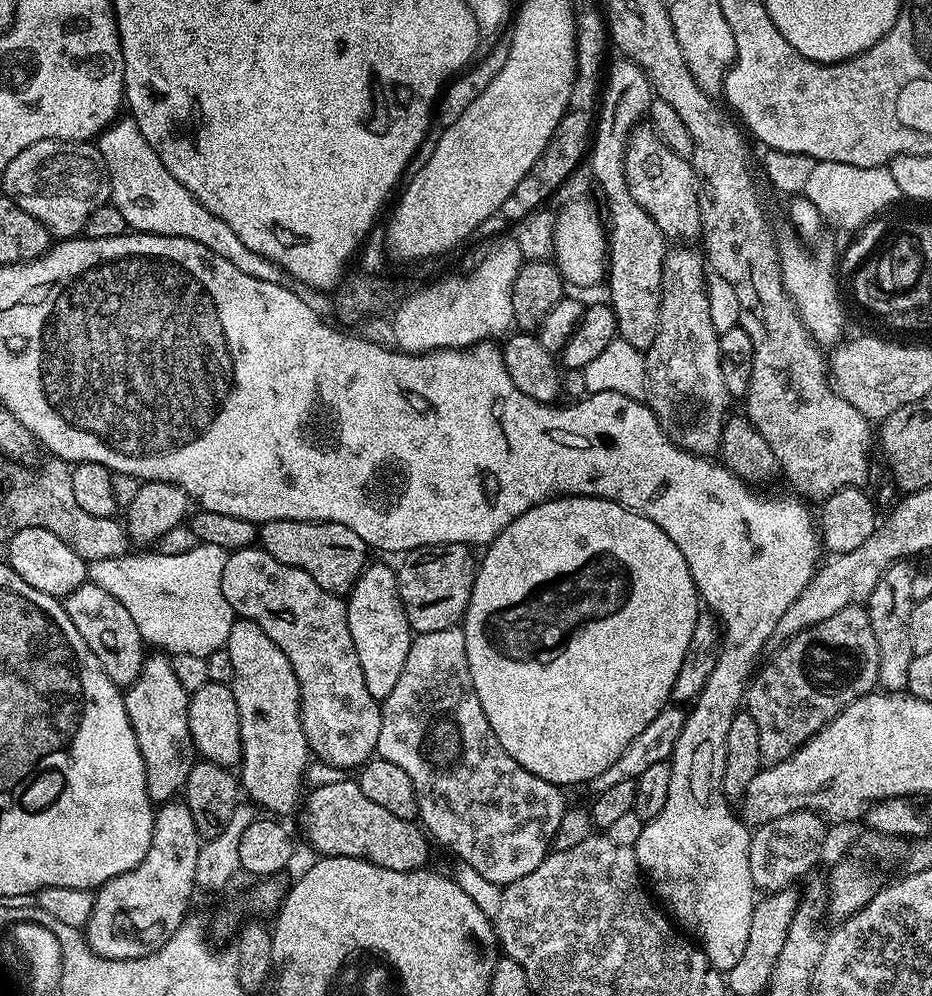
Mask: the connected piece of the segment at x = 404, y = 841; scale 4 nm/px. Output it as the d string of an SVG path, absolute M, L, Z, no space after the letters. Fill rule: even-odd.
M355 779L330 782L330 786L313 787L311 791L309 796L307 793L298 817L300 828L316 854L358 858L403 872L413 872L429 863L430 840L425 829L419 823L388 813L383 806L366 798Z

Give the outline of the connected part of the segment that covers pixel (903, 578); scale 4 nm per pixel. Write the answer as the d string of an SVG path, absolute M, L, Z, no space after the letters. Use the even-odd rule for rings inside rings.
M907 563L892 564L878 578L878 586L874 586L874 594L866 602L870 630L874 630L874 638L878 642L878 684L886 692L902 692L908 687L910 678L910 610L914 603L911 594L914 572L908 569Z

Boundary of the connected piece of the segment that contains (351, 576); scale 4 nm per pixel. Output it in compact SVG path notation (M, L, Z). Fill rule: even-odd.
M271 520L259 525L258 544L270 558L278 558L278 562L310 574L322 590L337 594L351 589L370 555L368 545L354 530L338 522L321 520Z

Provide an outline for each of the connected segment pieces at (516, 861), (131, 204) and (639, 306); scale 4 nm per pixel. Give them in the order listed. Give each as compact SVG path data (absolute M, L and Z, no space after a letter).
M457 626L413 635L410 654L406 654L406 666L402 666L402 675L398 677L394 690L390 690L388 697L381 703L380 717L382 726L378 730L375 755L386 762L394 762L394 766L402 766L402 770L406 770L406 774L414 782L414 790L418 798L419 823L435 843L437 840L442 847L449 848L462 863L469 864L482 879L489 880L492 884L500 884L499 886L507 886L518 878L526 878L526 874L530 874L534 866L538 866L547 858L552 848L552 839L558 830L558 822L562 822L562 814L566 810L564 796L560 793L563 792L561 785L551 784L530 774L530 770L518 766L518 762L514 762L514 758L510 758L510 754L502 750L502 742L498 742L494 730L490 730L490 722L486 722L482 702L478 702L478 694L474 690L474 678L470 678L470 662L466 658L466 638L463 627Z
M148 152L148 156L144 156L144 166L138 176L140 178L122 182L122 186L114 186L115 206L122 210L122 218L126 218L129 229L159 236L190 238L190 242L198 242L206 246L206 250L214 250L214 254L229 260L236 269L242 270L242 274L258 278L258 282L289 283L288 273L274 262L262 258L262 254L250 250L250 246L246 246L246 242L242 242L242 238L238 238L238 234L234 234L218 214L210 214L210 210L206 210L206 206L202 206L202 202L198 202L198 198L194 198L194 194L190 194L190 190L186 190L170 170L166 170L166 166L162 166L162 158L158 158L158 154Z
M627 58L617 59L617 64L607 69L606 79L602 85L602 95L594 121L594 135L590 145L590 155L587 157L587 167L592 167L592 176L600 187L600 196L604 199L603 211L606 213L606 231L608 234L608 250L606 253L606 285L608 284L607 303L611 304L616 315L616 330L619 339L630 342L630 346L645 350L654 342L654 336L659 331L659 303L663 296L663 264L670 249L669 241L658 230L654 218L630 198L630 186L626 186L624 173L624 146L630 129L641 119L642 108L640 100L647 101L650 88L647 76L642 66Z

